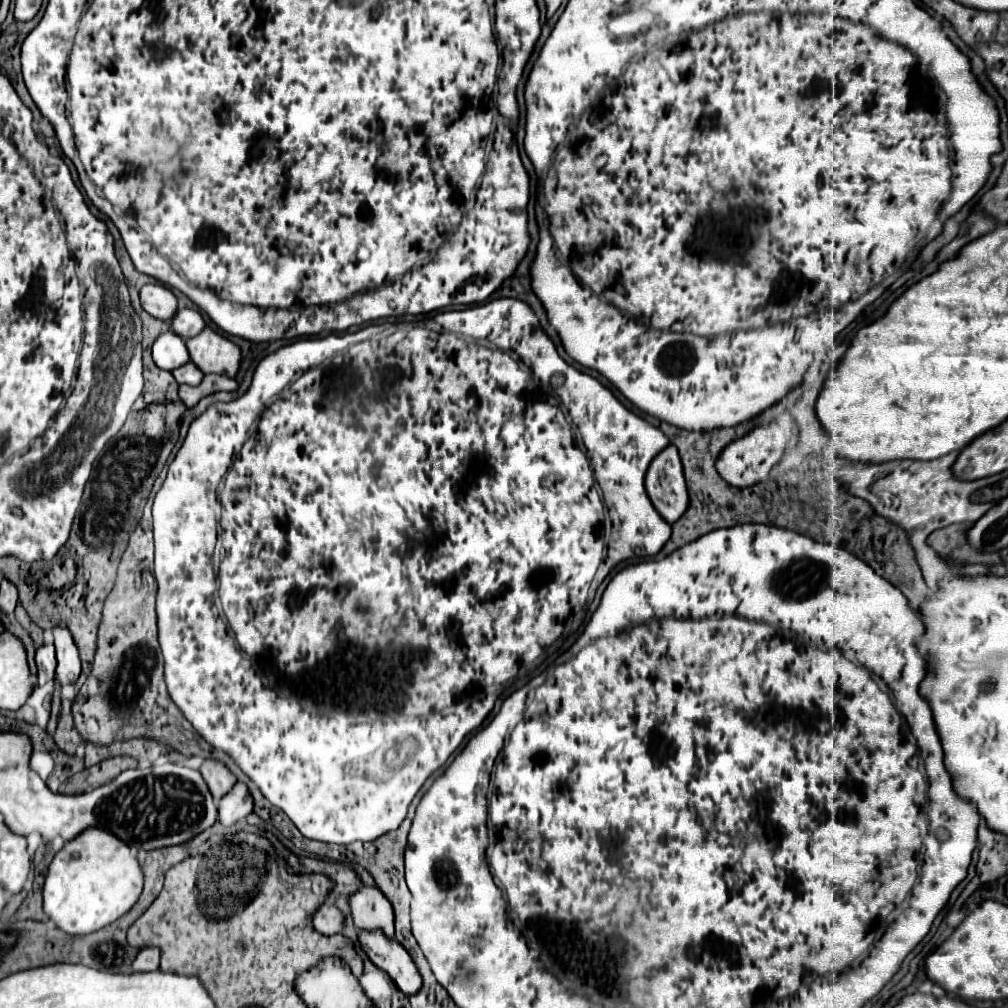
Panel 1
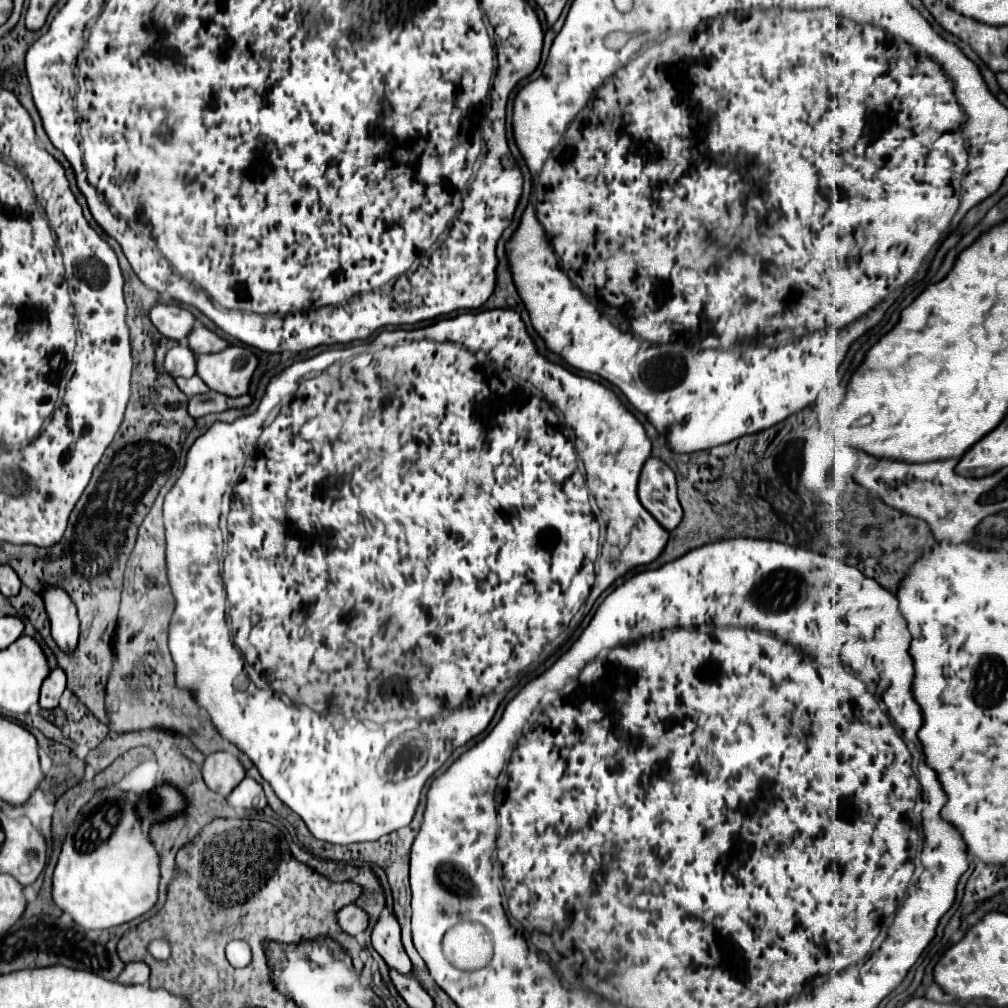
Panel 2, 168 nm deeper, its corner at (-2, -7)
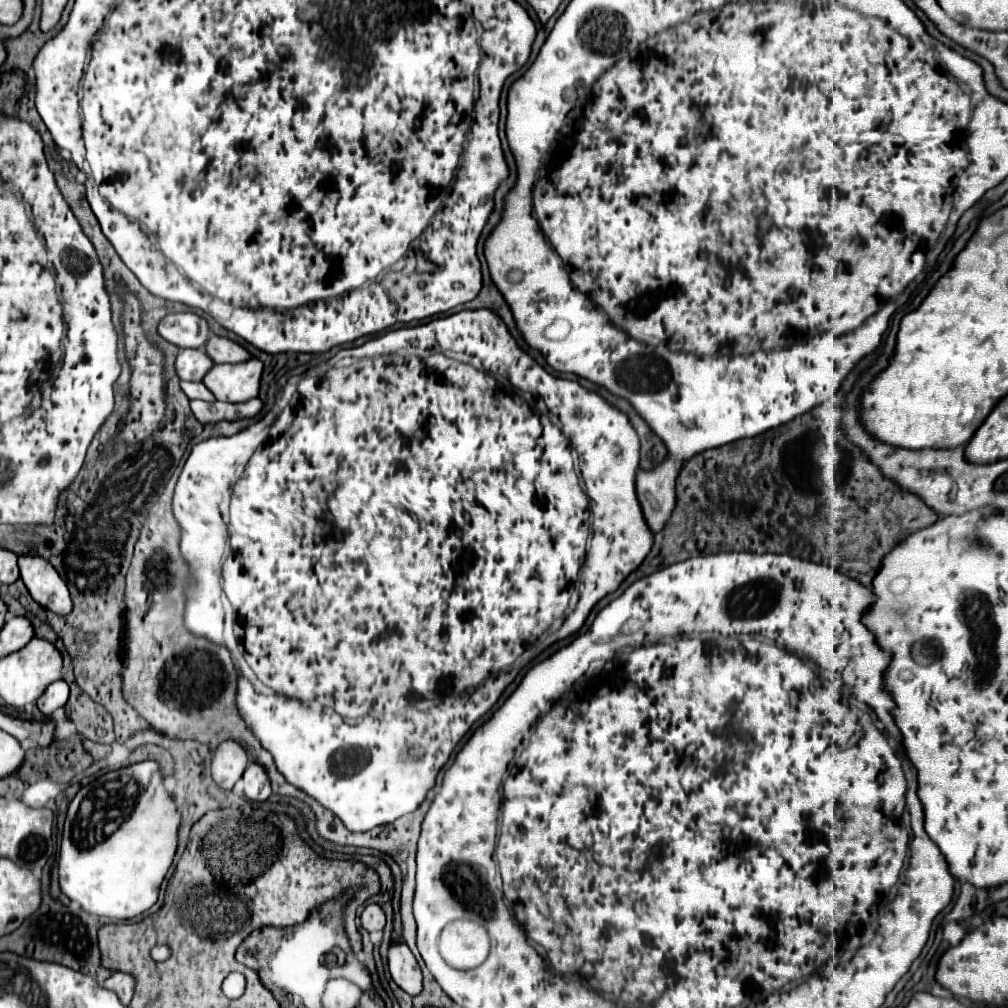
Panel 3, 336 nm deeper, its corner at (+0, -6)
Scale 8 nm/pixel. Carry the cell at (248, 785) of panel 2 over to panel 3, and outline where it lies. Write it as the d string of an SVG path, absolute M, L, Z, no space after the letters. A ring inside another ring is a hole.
M251 763L245 769L243 791L245 791L245 797L251 801L267 801L267 797L271 795L271 785L269 785L269 779L267 779L261 765Z

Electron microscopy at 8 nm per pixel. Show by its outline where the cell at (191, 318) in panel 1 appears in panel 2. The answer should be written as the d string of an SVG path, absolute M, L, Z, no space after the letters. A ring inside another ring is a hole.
M197 324L193 328L187 342L195 354L215 354L215 352L221 352L223 348L229 348L227 340L219 338L215 332L207 330L203 324Z

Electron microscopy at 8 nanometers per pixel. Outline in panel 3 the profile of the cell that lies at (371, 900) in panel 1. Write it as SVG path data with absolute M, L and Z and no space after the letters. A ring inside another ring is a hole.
M391 941L387 951L387 961L389 961L389 973L393 981L409 995L417 995L423 987L421 969L417 965L417 959L409 951L409 947L401 941Z

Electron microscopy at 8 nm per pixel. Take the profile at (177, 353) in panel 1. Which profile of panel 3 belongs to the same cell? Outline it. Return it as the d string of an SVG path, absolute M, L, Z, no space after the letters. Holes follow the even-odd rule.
M181 349L175 359L175 371L185 381L201 381L211 365L213 361L201 349Z

